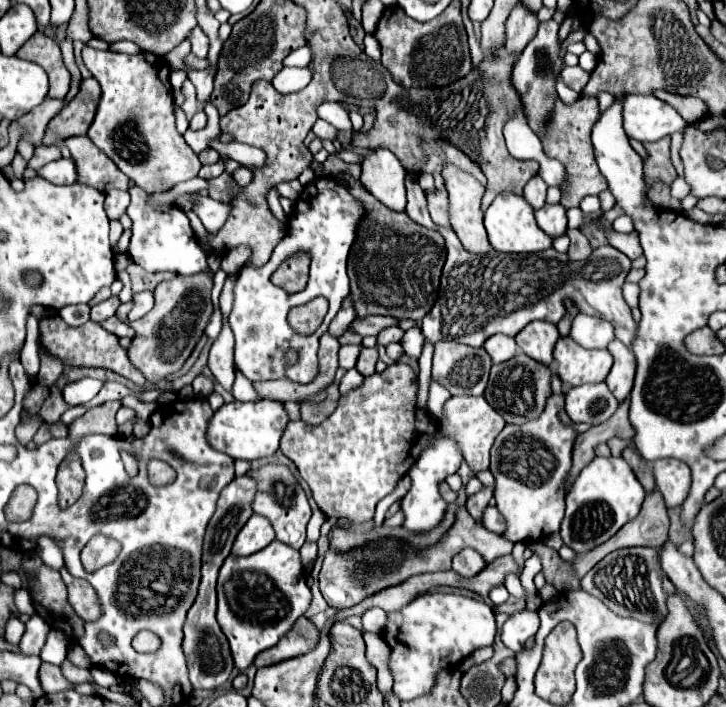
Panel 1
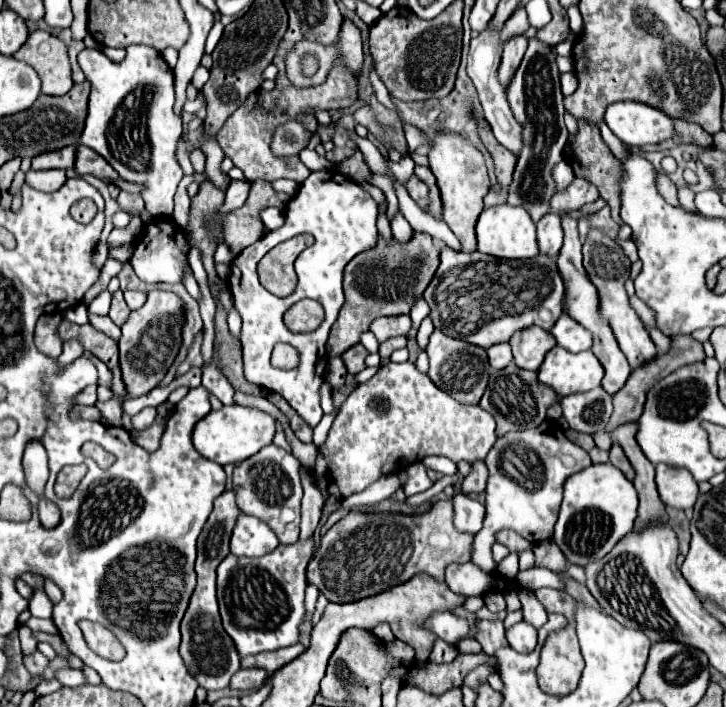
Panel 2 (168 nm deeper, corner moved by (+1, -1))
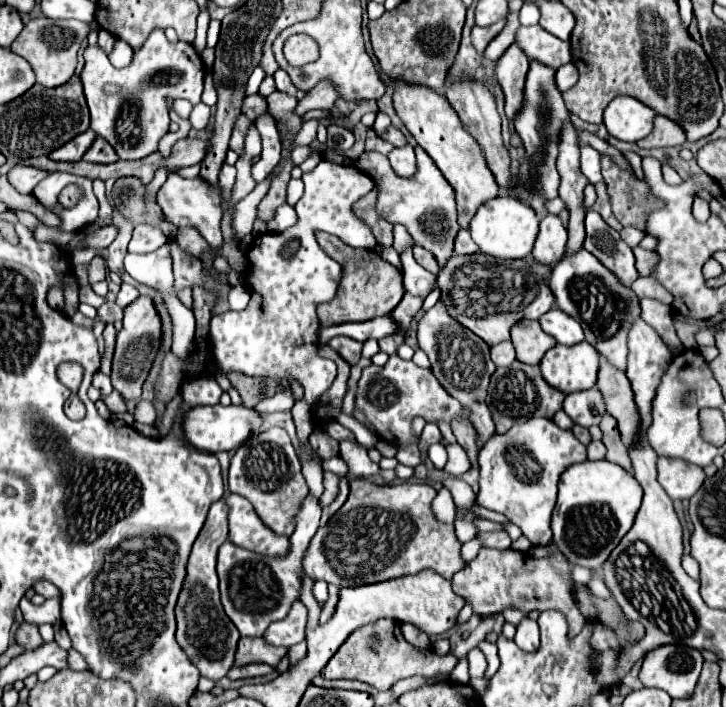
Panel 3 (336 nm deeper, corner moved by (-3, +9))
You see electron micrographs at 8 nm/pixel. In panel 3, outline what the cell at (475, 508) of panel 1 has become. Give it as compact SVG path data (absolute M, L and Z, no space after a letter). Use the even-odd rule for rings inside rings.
M454 422L454 436L456 436L456 440L458 440L458 444L466 450L466 454L468 454L468 458L470 458L470 464L472 464L472 468L474 470L478 470L480 466L478 466L478 434L476 434L476 430L474 430L474 426L472 424L468 424L468 422Z

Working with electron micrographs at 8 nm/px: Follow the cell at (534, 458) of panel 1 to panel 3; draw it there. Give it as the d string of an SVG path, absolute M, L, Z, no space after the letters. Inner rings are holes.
M532 418L524 424L516 424L506 434L490 436L490 440L480 450L478 506L496 512L512 510L512 524L528 524L528 540L532 546L548 546L552 542L550 516L556 504L560 474L568 466L584 460L586 446L576 440L570 430L558 428L552 420Z

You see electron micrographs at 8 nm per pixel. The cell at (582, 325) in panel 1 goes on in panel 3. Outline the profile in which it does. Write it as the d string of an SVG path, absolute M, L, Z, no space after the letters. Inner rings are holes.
M560 308L548 310L540 318L540 324L542 324L542 330L546 334L554 336L556 342L560 342L560 344L572 346L572 344L578 344L584 340L584 332L582 332L580 324L572 316L568 316L566 312L562 312Z

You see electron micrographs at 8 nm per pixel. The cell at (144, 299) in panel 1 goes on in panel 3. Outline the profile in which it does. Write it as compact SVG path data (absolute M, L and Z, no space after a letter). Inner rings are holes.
M122 284L116 302L118 302L122 308L126 308L126 306L128 306L130 302L134 302L138 296L140 296L140 292L138 292L134 286L130 286L130 284Z

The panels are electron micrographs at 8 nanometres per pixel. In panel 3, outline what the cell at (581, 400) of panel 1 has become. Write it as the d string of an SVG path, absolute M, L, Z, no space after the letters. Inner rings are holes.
M594 386L590 390L572 392L564 400L564 412L572 418L574 424L590 428L592 424L600 424L602 416L608 412L606 402L600 390Z

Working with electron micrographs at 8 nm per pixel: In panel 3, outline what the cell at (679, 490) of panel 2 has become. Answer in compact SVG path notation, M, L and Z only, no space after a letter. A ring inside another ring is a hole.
M666 456L658 458L658 482L670 494L672 500L692 498L698 492L698 488L702 486L704 478L706 476L702 468L690 462L666 458Z

